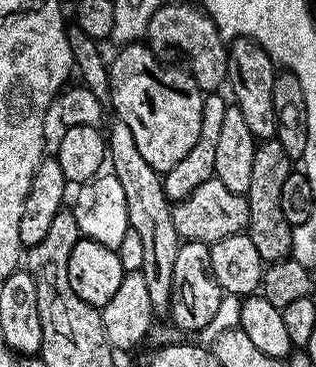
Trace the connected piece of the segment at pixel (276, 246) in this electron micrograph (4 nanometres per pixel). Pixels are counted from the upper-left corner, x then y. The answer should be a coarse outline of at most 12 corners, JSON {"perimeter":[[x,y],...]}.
{"perimeter":[[277,140],[253,152],[246,233],[264,263],[291,254],[281,187],[293,160]]}

